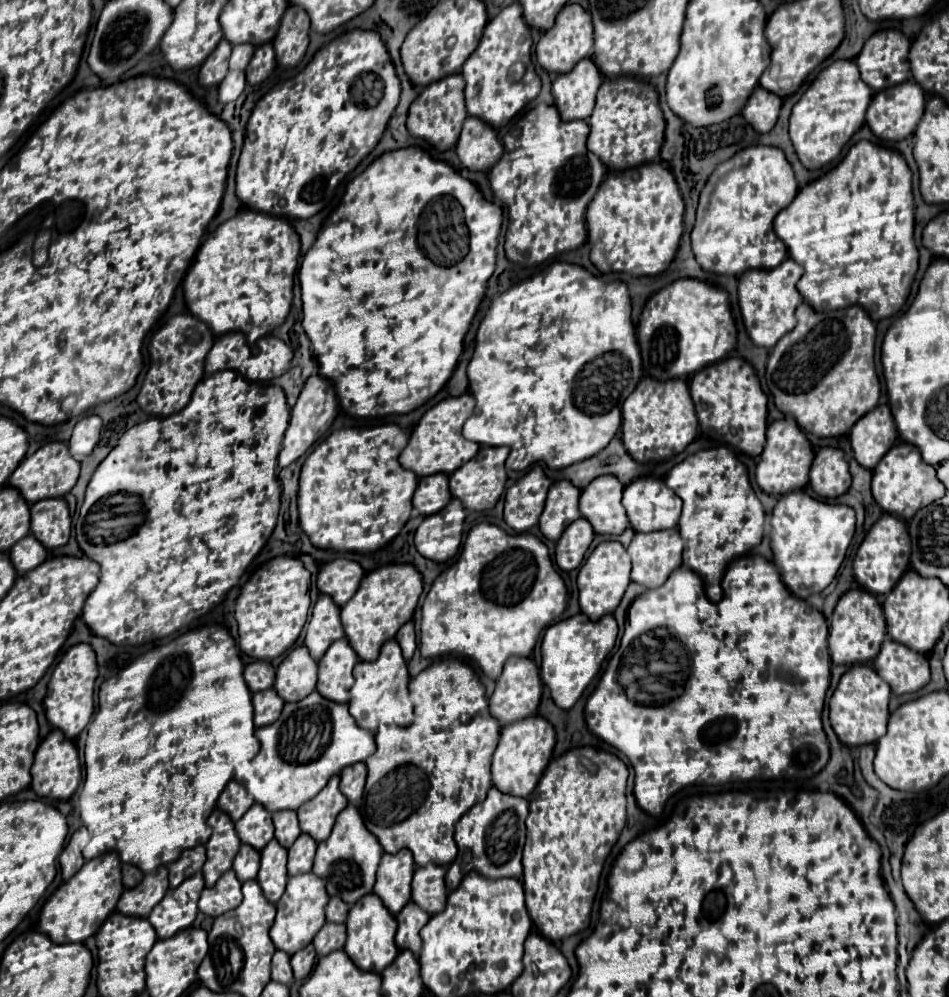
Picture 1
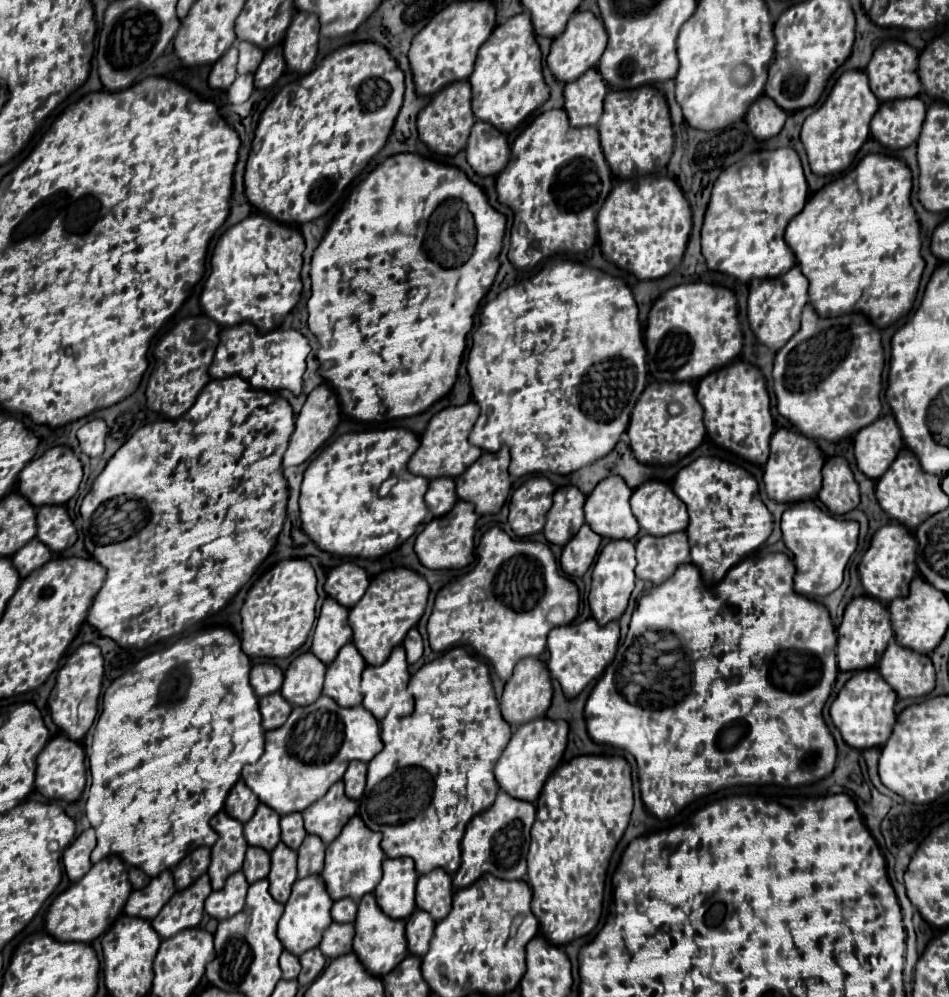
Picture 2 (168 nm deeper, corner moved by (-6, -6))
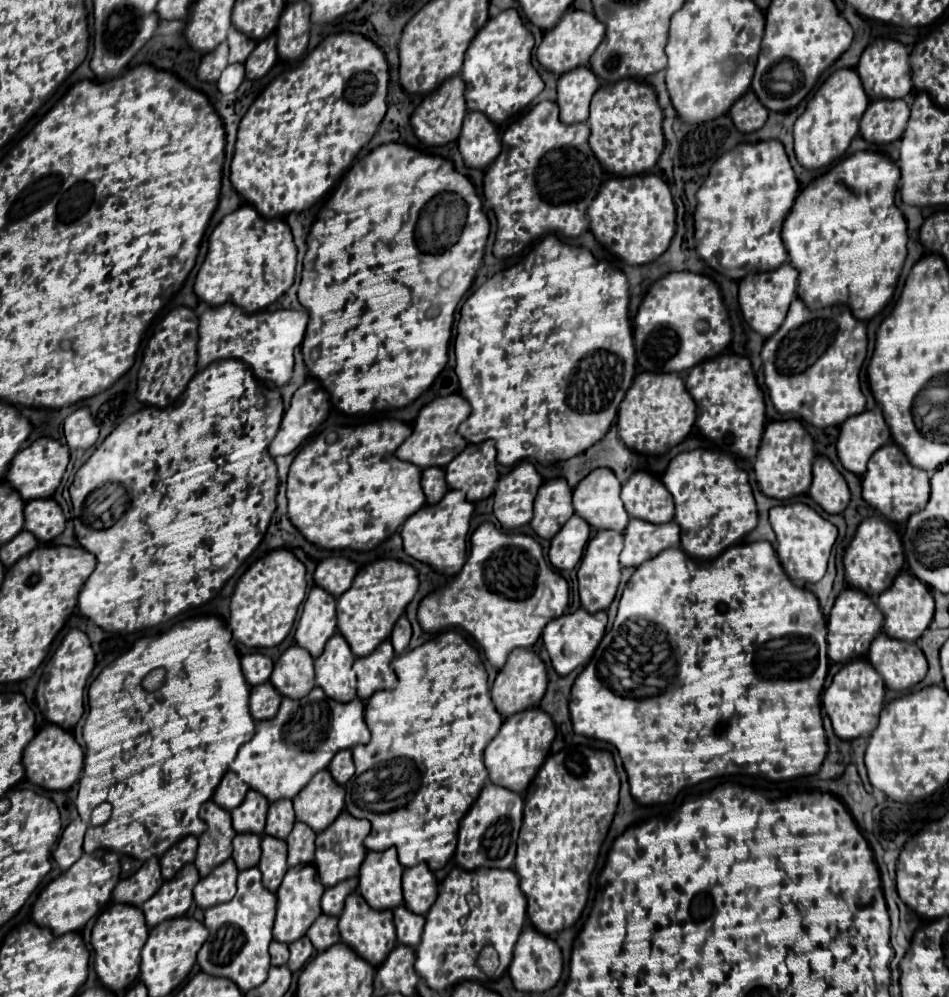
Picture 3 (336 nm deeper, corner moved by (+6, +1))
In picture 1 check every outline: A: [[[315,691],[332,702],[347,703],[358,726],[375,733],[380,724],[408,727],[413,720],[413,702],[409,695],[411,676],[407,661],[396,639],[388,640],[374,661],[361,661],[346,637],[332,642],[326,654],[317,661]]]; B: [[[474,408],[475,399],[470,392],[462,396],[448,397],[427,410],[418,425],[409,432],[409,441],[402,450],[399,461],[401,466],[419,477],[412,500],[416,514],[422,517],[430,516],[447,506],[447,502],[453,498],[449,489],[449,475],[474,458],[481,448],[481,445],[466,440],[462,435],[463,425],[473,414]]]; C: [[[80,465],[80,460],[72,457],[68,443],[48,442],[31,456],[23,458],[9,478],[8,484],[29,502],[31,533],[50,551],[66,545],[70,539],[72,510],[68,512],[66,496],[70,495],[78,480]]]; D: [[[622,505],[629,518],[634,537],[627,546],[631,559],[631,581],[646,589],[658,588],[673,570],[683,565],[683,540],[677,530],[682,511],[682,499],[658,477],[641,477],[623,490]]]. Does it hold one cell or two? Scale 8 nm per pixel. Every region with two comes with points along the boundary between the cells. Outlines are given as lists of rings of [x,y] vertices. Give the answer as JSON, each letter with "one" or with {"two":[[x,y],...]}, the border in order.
{"A":{"two":[[360,660],[352,668],[353,684],[349,689],[347,702]]},"B":{"two":[[448,475],[438,472],[419,478]]},"C":{"two":[[65,497],[42,498],[29,505]]},"D":{"two":[[676,528],[655,530],[635,532]]}}

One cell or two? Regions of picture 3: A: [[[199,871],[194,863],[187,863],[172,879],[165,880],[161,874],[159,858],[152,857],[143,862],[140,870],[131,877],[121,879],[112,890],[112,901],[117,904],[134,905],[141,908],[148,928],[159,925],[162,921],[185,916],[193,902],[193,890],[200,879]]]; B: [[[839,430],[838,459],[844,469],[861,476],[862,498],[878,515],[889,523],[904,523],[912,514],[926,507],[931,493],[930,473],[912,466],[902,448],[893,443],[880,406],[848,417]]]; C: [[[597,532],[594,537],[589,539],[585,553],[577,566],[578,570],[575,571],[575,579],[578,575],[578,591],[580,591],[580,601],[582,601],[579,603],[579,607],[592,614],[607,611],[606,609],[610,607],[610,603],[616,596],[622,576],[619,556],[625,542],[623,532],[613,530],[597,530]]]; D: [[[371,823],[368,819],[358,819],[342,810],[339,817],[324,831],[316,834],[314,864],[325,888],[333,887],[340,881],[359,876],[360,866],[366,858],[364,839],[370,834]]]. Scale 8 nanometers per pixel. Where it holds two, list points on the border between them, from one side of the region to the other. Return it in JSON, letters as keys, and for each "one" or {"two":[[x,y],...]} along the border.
{"A":{"two":[[165,880],[155,893],[141,905],[141,908]]},"B":{"two":[[891,441],[881,446],[868,459],[862,476]]},"C":"one","D":"one"}

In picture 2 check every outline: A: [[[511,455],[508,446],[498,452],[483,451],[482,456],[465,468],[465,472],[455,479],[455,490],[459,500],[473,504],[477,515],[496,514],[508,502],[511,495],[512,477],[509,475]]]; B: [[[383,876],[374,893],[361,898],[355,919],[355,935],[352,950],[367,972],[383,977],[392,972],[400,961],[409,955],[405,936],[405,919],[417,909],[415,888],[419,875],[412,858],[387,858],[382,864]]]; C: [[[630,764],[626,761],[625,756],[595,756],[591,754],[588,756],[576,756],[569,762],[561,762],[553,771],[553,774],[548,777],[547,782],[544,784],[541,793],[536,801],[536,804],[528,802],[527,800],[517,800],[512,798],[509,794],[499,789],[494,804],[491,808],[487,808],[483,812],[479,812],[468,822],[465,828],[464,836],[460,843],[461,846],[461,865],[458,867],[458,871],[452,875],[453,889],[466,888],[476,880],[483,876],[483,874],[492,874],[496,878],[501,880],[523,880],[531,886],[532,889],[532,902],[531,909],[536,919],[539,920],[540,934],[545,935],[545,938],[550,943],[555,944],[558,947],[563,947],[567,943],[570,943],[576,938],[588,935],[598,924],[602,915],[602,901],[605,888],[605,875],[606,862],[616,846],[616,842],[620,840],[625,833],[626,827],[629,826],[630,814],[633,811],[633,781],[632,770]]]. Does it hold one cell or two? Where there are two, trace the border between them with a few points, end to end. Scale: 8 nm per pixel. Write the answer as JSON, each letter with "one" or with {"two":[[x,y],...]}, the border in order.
{"A":"one","B":{"two":[[373,893],[375,902],[387,915],[393,918],[404,919]]},"C":{"two":[[535,804],[535,817],[531,825],[530,841],[525,856],[525,879]]}}

